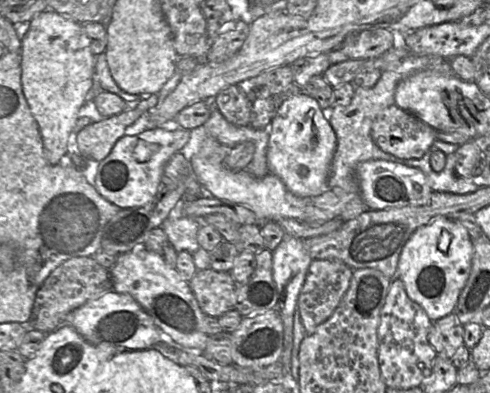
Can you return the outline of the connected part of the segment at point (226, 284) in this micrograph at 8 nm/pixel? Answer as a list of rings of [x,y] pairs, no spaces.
[[[197,270],[189,286],[206,316],[218,318],[235,307],[239,284],[229,272]]]

